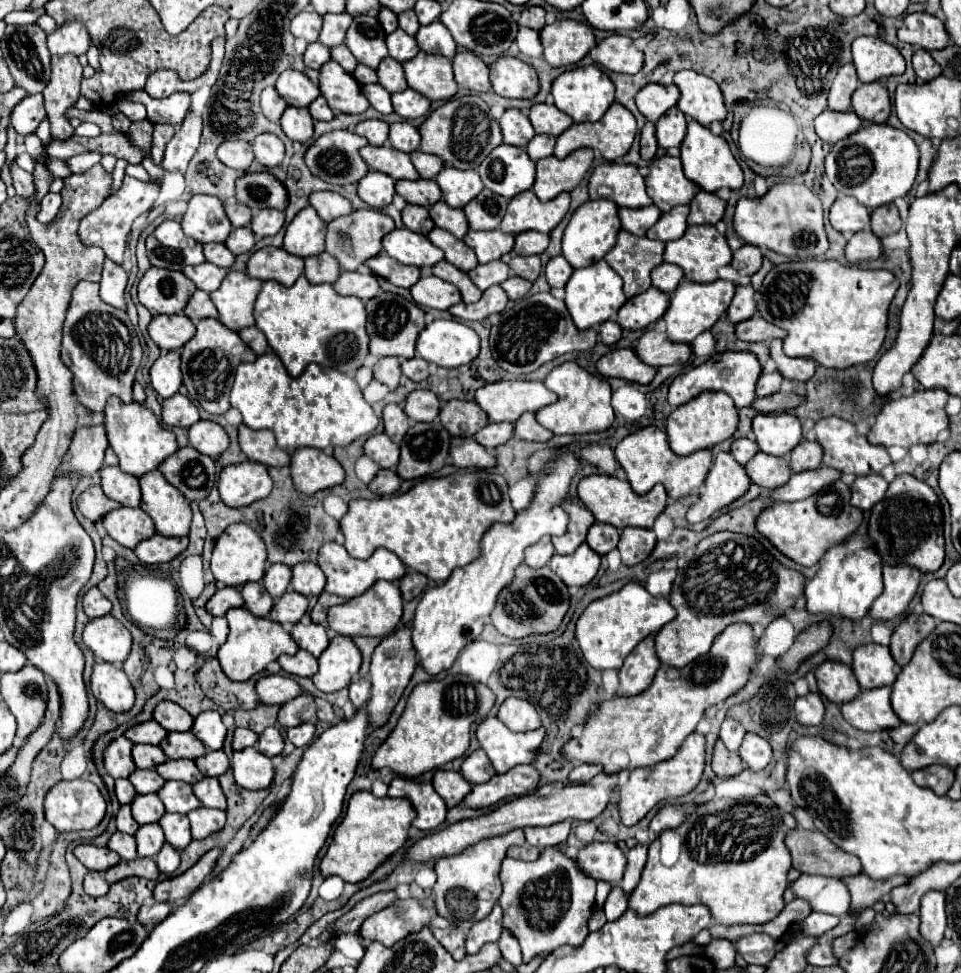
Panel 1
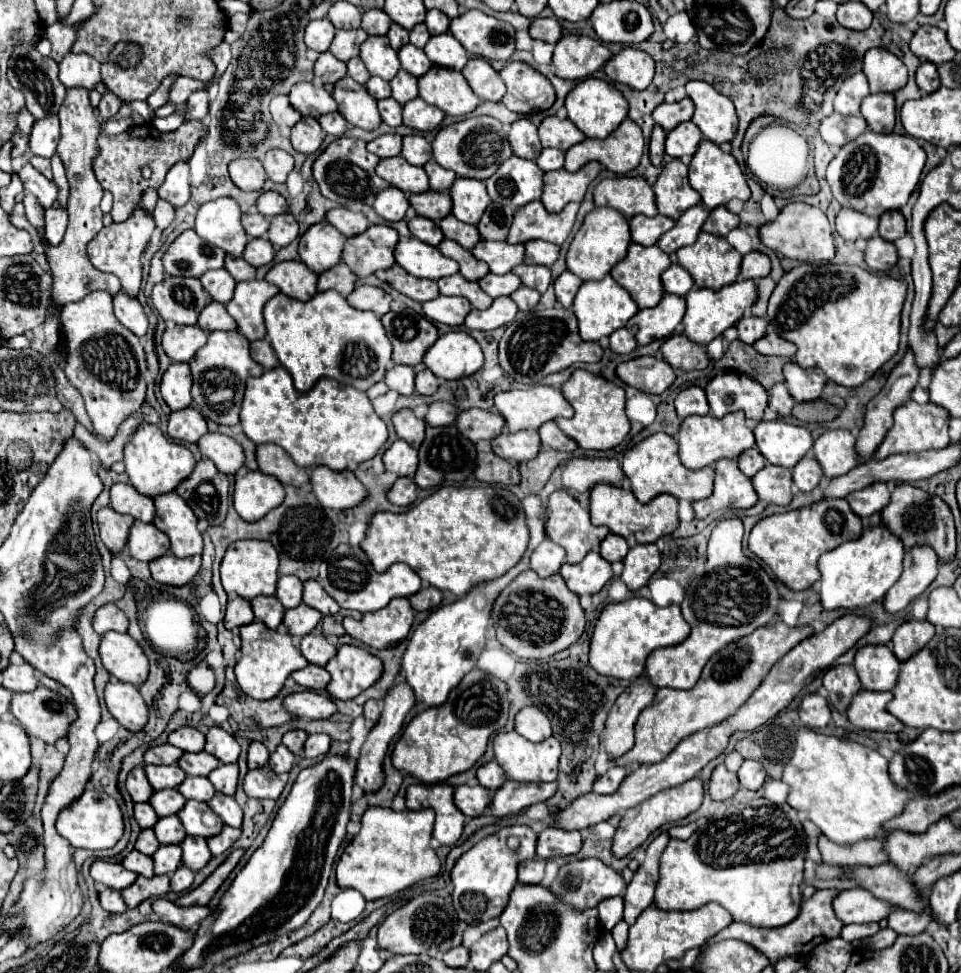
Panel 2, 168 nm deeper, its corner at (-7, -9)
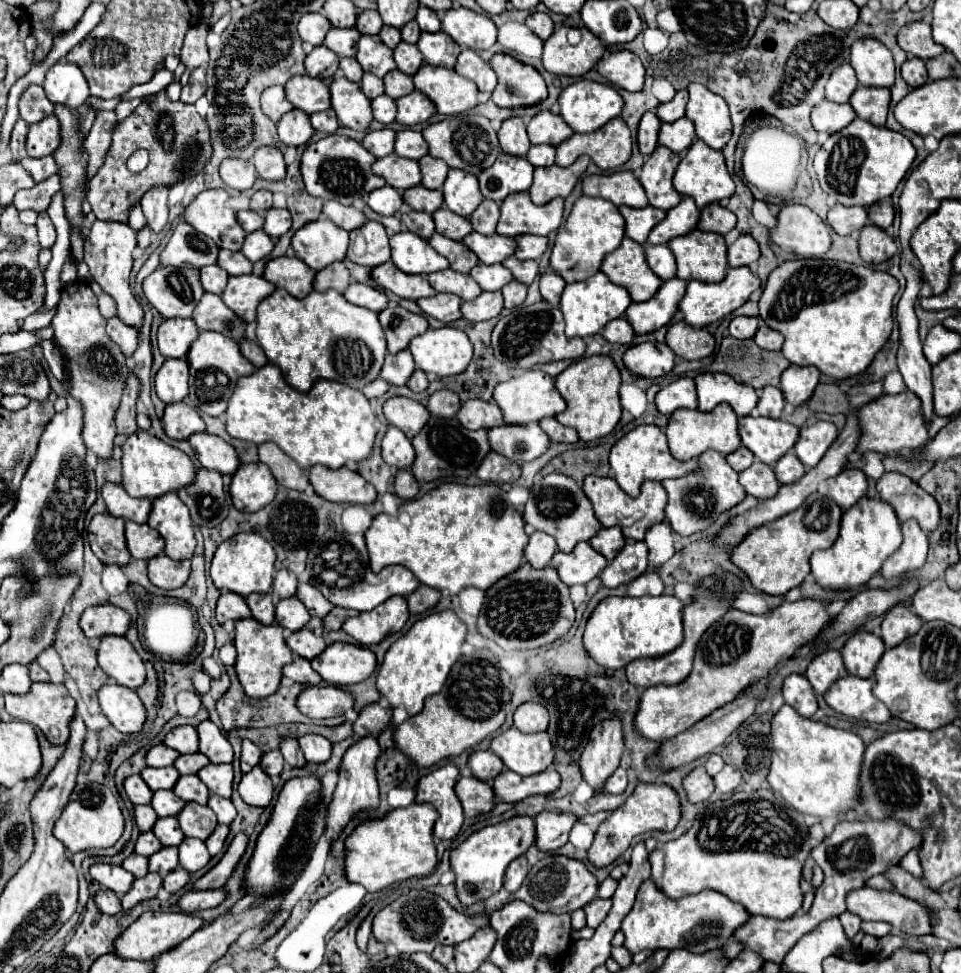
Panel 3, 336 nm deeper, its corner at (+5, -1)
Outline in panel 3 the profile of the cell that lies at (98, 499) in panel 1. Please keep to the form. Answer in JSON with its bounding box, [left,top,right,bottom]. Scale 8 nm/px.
[88,515,132,567]

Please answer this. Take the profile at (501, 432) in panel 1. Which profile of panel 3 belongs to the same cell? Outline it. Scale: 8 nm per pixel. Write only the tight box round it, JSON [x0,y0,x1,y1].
[488,423,550,465]

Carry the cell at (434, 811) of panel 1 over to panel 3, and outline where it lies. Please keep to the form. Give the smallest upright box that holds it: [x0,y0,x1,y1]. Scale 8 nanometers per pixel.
[416,763,464,841]

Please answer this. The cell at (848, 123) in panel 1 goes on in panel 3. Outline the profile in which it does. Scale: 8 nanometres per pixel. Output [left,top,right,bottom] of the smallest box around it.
[812,101,856,133]

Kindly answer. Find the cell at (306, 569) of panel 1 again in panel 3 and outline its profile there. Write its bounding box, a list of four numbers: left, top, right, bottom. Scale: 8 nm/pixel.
[296,583,334,619]

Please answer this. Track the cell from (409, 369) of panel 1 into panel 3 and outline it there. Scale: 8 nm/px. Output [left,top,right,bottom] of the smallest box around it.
[408,371,428,393]

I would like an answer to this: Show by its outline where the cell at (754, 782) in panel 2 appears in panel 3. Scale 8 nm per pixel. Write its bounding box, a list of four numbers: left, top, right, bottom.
[714,765,742,793]

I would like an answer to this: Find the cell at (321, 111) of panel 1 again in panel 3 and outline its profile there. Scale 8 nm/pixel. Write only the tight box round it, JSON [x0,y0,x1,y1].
[310,109,340,135]

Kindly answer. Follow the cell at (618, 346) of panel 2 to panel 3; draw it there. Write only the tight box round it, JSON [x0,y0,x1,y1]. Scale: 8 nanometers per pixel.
[602,317,634,343]

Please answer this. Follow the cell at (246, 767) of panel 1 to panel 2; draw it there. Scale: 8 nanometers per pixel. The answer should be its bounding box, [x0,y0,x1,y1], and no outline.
[244,765,284,799]

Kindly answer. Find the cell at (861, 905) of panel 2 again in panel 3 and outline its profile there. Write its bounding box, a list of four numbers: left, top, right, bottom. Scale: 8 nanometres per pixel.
[846,887,932,935]

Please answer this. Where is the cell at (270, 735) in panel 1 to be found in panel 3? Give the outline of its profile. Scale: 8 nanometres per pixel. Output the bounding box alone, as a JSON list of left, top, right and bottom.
[260,751,284,777]

